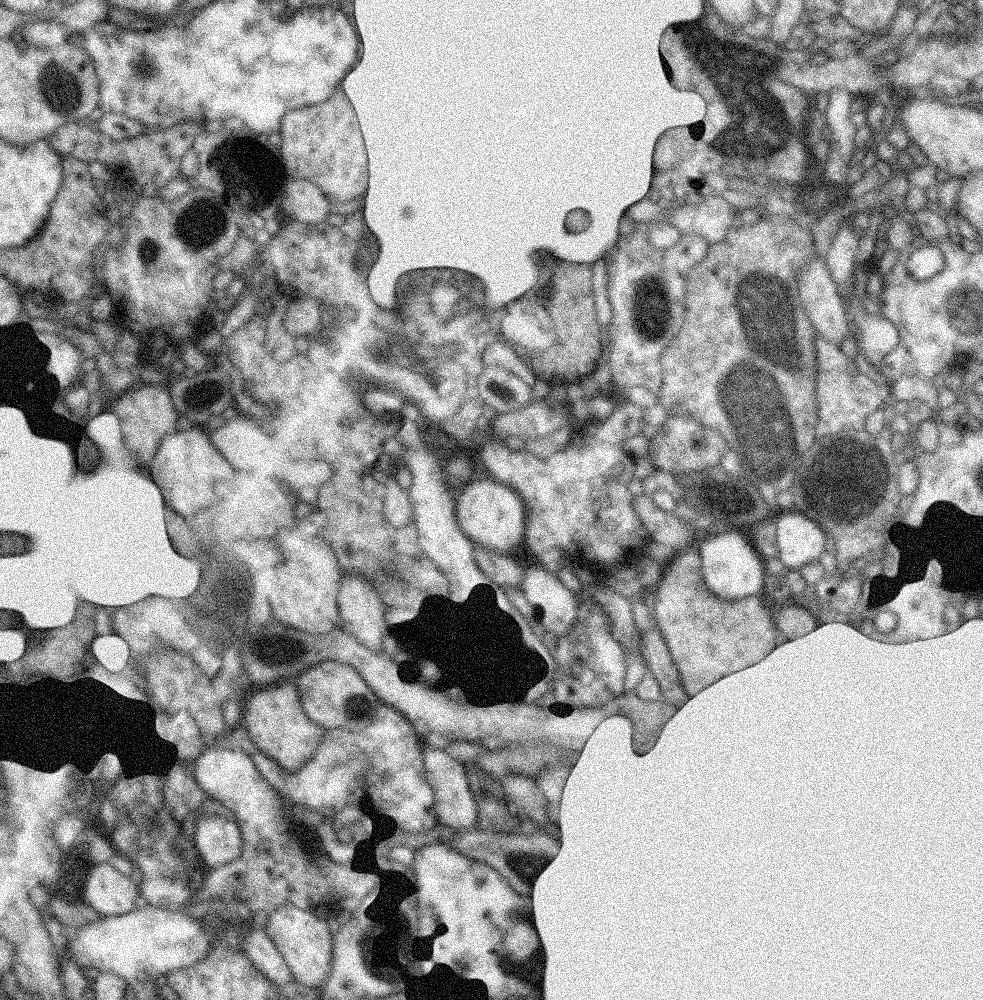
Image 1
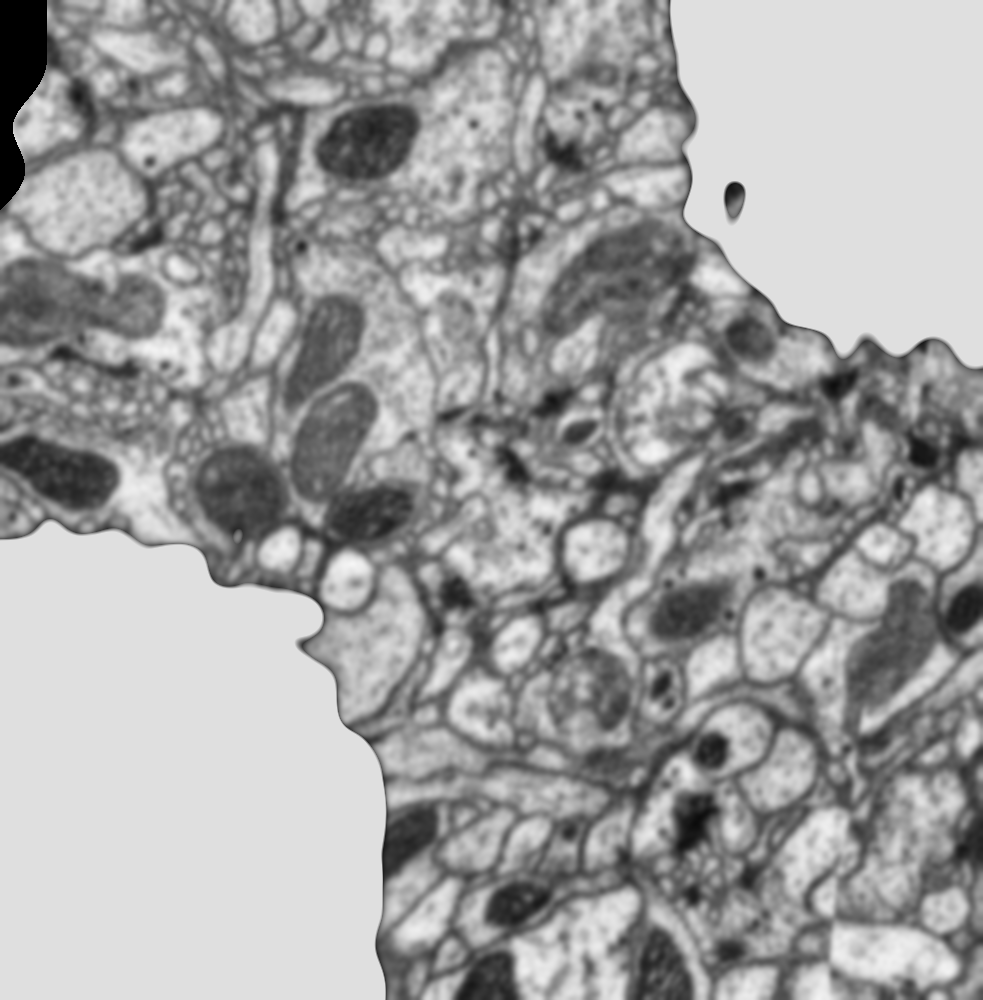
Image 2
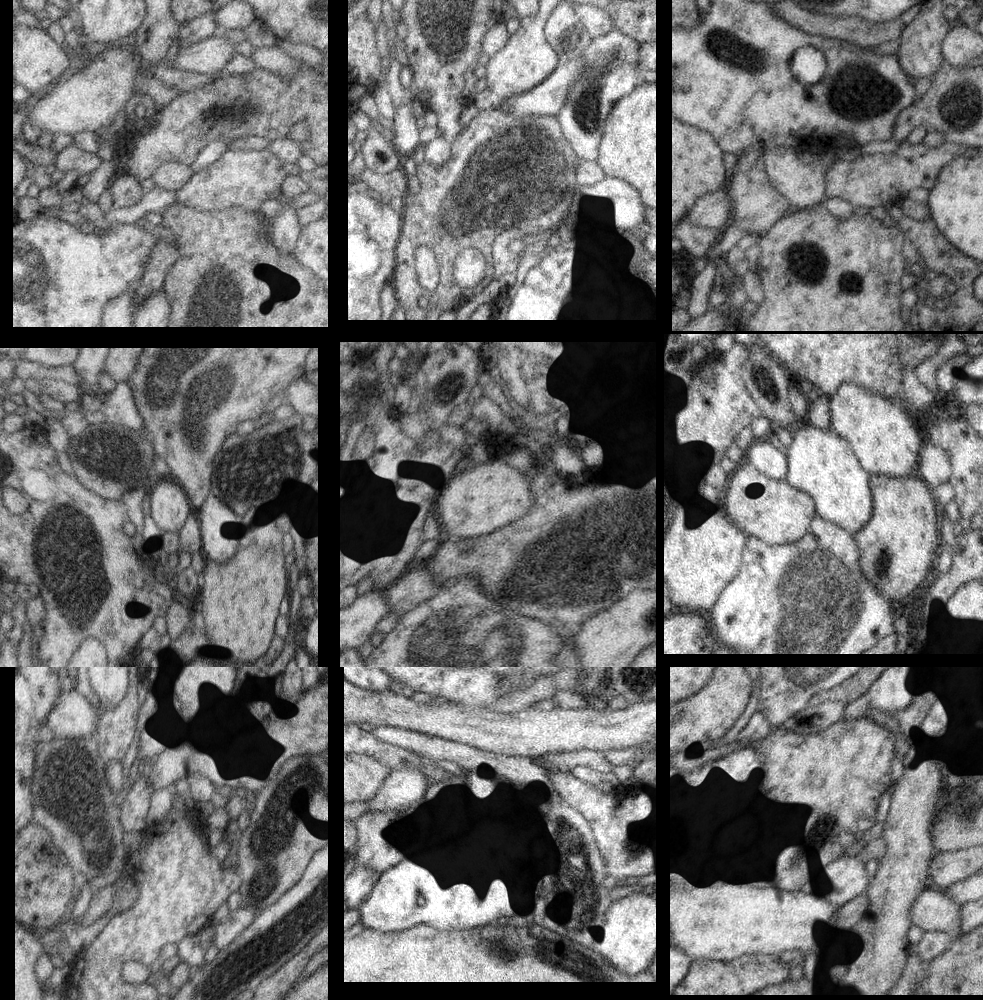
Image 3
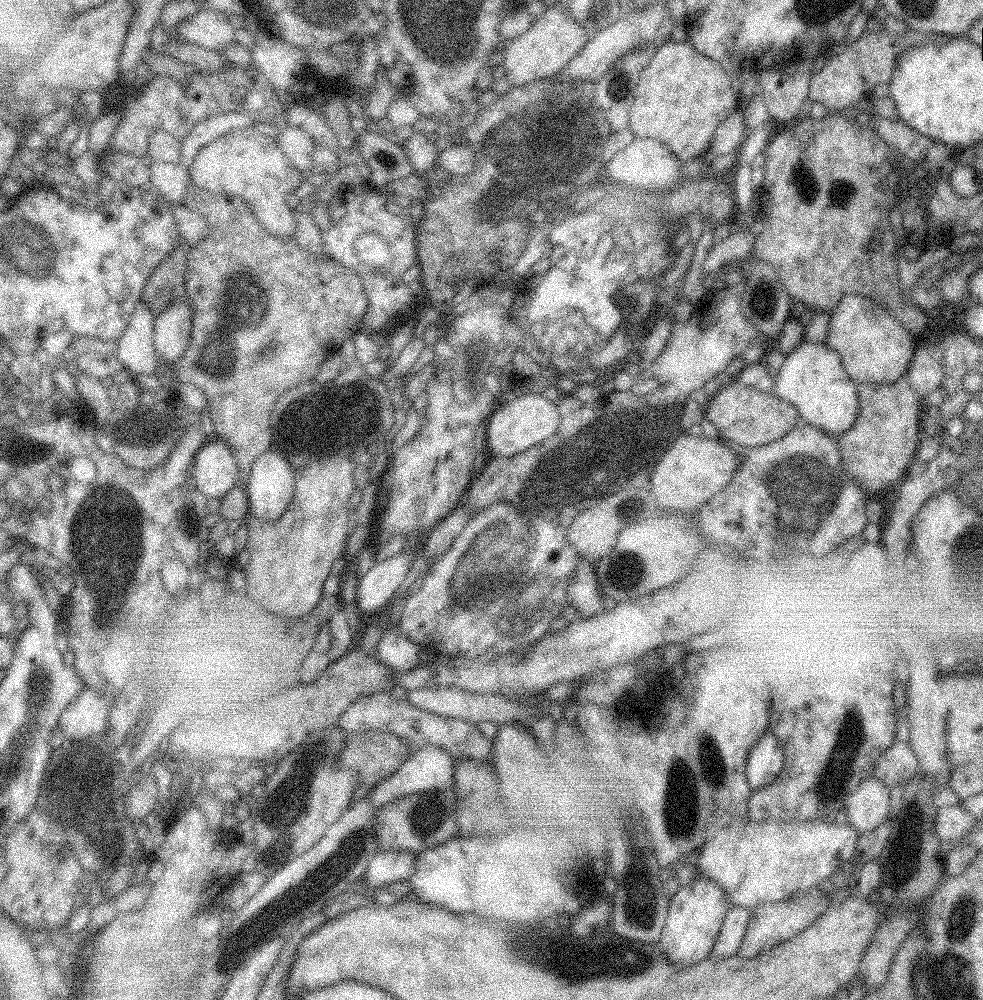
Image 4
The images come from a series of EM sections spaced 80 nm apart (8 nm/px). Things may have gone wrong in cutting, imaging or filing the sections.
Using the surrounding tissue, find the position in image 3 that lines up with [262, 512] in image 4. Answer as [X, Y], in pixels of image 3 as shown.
[211, 549]

